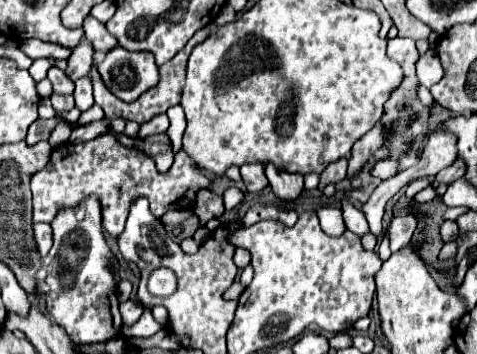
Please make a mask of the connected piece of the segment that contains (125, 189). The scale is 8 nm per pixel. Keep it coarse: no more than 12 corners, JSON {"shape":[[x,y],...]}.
{"shape":[[111,134],[65,142],[31,178],[33,224],[95,196],[123,234],[131,202],[161,218],[209,186],[179,150],[166,173]]}

